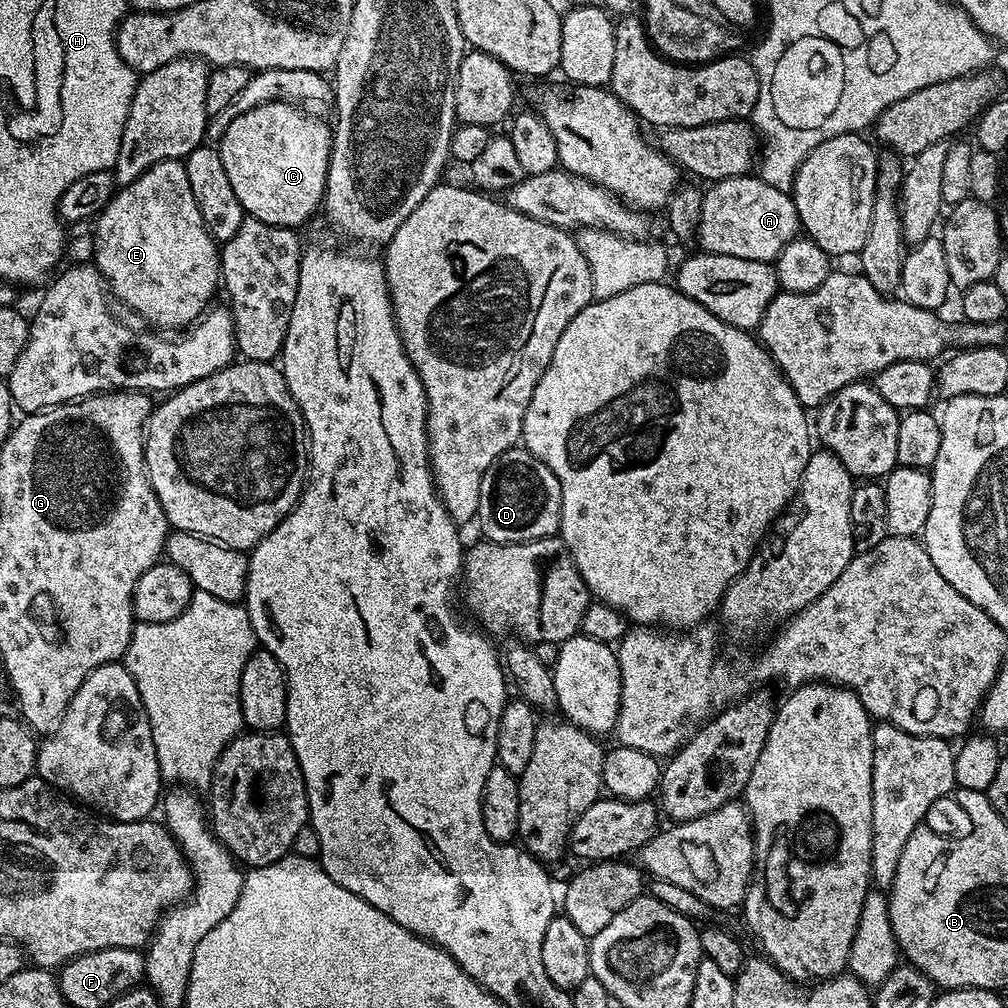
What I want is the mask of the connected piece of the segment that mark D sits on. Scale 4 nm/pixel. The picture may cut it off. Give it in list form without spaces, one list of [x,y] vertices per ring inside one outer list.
[[[517,446],[506,450],[499,458],[494,461],[490,466],[490,470],[486,470],[486,474],[482,478],[482,494],[478,498],[478,510],[476,511],[478,517],[478,525],[485,532],[487,539],[494,544],[521,544],[522,542],[530,542],[531,540],[541,540],[547,536],[554,536],[559,533],[560,519],[562,518],[562,490],[560,489],[560,483],[558,478],[554,478],[552,471],[547,468],[543,462],[538,458],[534,458],[534,454],[530,454],[527,448],[523,446]]]

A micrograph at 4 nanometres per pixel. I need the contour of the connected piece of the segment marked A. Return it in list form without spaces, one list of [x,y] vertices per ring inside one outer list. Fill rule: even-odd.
[[[759,175],[717,180],[709,188],[712,189],[704,192],[698,233],[698,241],[704,252],[766,264],[776,261],[784,247],[801,235],[798,210],[791,195],[770,186]]]

